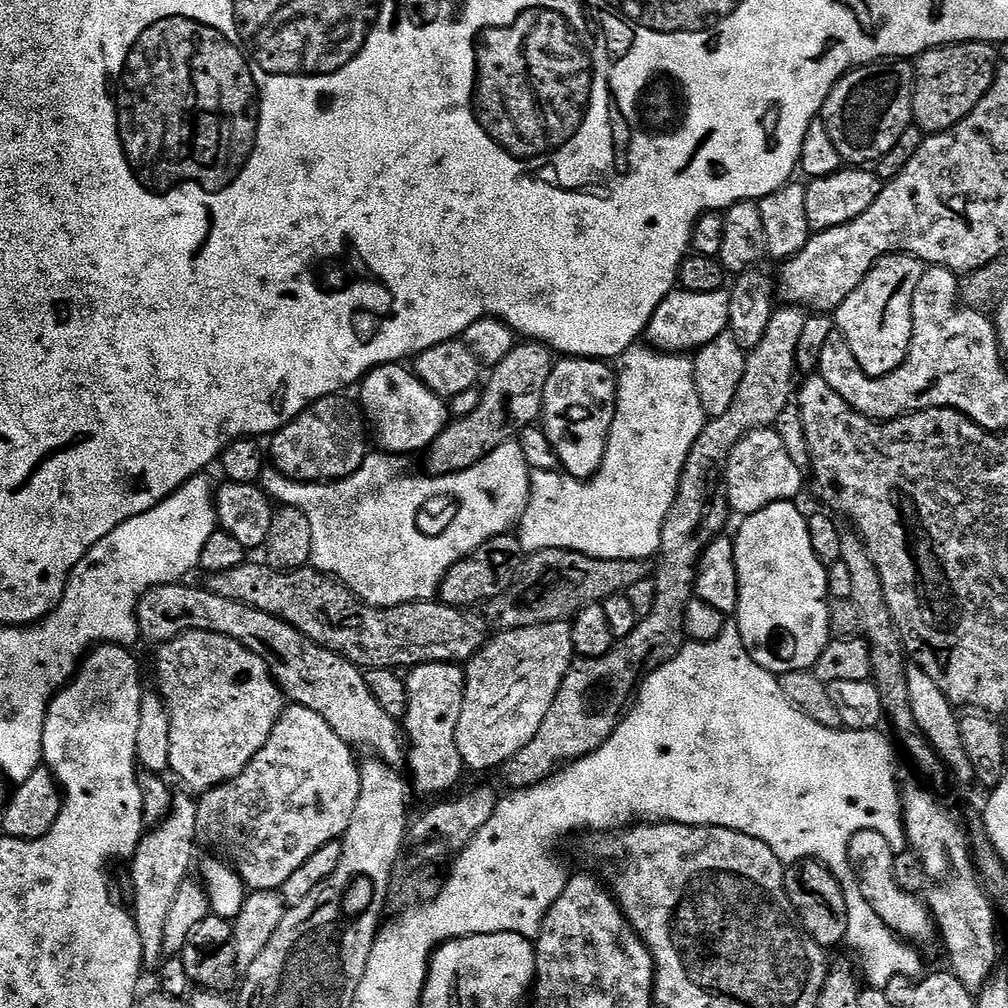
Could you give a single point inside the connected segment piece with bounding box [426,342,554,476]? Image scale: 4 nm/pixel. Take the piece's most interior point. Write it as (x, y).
(512, 399)

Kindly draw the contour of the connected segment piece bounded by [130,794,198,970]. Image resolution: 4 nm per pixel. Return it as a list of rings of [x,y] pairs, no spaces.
[[[173,795],[172,808],[168,817],[161,824],[145,831],[140,845],[132,855],[132,904],[130,911],[134,918],[134,926],[138,926],[138,938],[142,938],[142,958],[144,968],[159,969],[165,959],[163,942],[165,925],[169,911],[173,908],[174,898],[178,895],[185,880],[189,879],[192,868],[192,855],[198,849],[196,838],[197,801],[191,795]]]

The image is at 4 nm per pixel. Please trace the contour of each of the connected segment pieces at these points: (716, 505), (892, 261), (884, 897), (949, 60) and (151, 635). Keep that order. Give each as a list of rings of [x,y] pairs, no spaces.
[[[780,306],[772,313],[769,326],[762,335],[758,346],[754,346],[746,356],[746,370],[742,374],[742,382],[738,385],[738,394],[734,394],[734,402],[730,402],[730,410],[721,416],[713,416],[705,423],[702,434],[694,438],[694,446],[690,446],[690,454],[686,458],[686,466],[680,475],[678,490],[674,502],[670,506],[670,514],[666,514],[666,522],[662,522],[662,538],[658,559],[654,564],[654,579],[656,582],[656,601],[654,610],[649,616],[643,617],[636,629],[626,638],[617,640],[612,649],[602,658],[593,660],[577,659],[571,670],[566,674],[554,702],[550,702],[550,710],[546,710],[546,718],[542,718],[542,726],[538,726],[538,734],[529,744],[502,765],[504,780],[509,789],[529,788],[541,784],[558,771],[558,766],[571,764],[573,760],[580,760],[586,754],[598,750],[614,734],[625,712],[630,707],[630,701],[638,688],[638,681],[649,672],[658,670],[667,660],[672,660],[680,653],[686,643],[683,618],[687,604],[694,599],[694,585],[696,582],[696,567],[700,564],[700,556],[704,552],[704,545],[710,543],[725,531],[724,523],[730,517],[727,499],[721,491],[722,465],[728,461],[730,450],[742,439],[747,432],[759,428],[771,428],[776,419],[784,412],[784,407],[790,404],[794,396],[792,375],[797,375],[795,350],[801,339],[803,326],[808,316],[805,309],[795,306]]]
[[[883,256],[866,278],[834,313],[835,327],[854,354],[860,371],[867,376],[885,376],[903,364],[912,341],[914,290],[926,270],[915,256]]]
[[[859,832],[848,847],[848,865],[852,868],[854,883],[862,890],[862,898],[870,902],[870,910],[878,914],[895,936],[913,945],[928,944],[937,939],[936,924],[932,921],[932,913],[928,911],[927,903],[919,895],[904,892],[894,882],[892,874],[892,852],[886,838],[873,832]]]
[[[980,40],[965,44],[945,44],[943,48],[929,48],[914,60],[912,82],[912,119],[921,133],[944,132],[953,128],[990,90],[994,82],[997,49]]]
[[[177,582],[150,589],[136,607],[136,621],[140,627],[141,637],[145,641],[148,639],[153,646],[168,644],[187,632],[213,632],[234,638],[239,644],[246,646],[246,650],[258,654],[258,658],[266,662],[277,686],[291,703],[306,706],[306,710],[314,710],[314,714],[322,714],[322,718],[326,718],[326,726],[330,726],[330,730],[334,730],[334,734],[338,734],[342,742],[346,742],[356,750],[365,748],[368,754],[375,754],[389,766],[400,766],[405,763],[406,737],[402,731],[401,721],[390,717],[382,710],[366,684],[364,672],[346,658],[339,656],[337,652],[307,640],[297,628],[291,628],[284,620],[246,606],[242,602],[229,602],[226,598],[218,598],[218,594],[208,591],[207,587],[191,588],[188,582]]]

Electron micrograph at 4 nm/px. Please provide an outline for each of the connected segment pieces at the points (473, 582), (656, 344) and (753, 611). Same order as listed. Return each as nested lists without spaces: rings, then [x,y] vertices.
[[[505,534],[490,538],[478,550],[474,550],[466,558],[462,558],[442,578],[438,593],[439,603],[459,608],[471,609],[471,604],[477,606],[493,600],[498,594],[502,594],[516,579],[521,564],[524,563],[526,554],[522,550],[519,539],[515,535]]]
[[[674,290],[661,302],[650,318],[646,340],[657,352],[692,354],[704,348],[714,338],[729,331],[730,298],[727,291],[686,292]]]
[[[783,500],[766,506],[752,516],[739,521],[740,529],[734,535],[734,558],[738,570],[738,606],[734,623],[738,626],[744,648],[767,672],[806,672],[815,669],[822,650],[826,650],[830,626],[830,597],[828,570],[810,546],[808,516],[796,509],[795,503]]]

